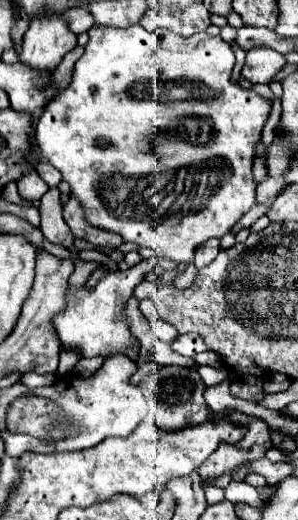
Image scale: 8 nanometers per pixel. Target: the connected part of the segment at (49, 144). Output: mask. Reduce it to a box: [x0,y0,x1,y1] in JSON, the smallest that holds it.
[35,24,271,264]

